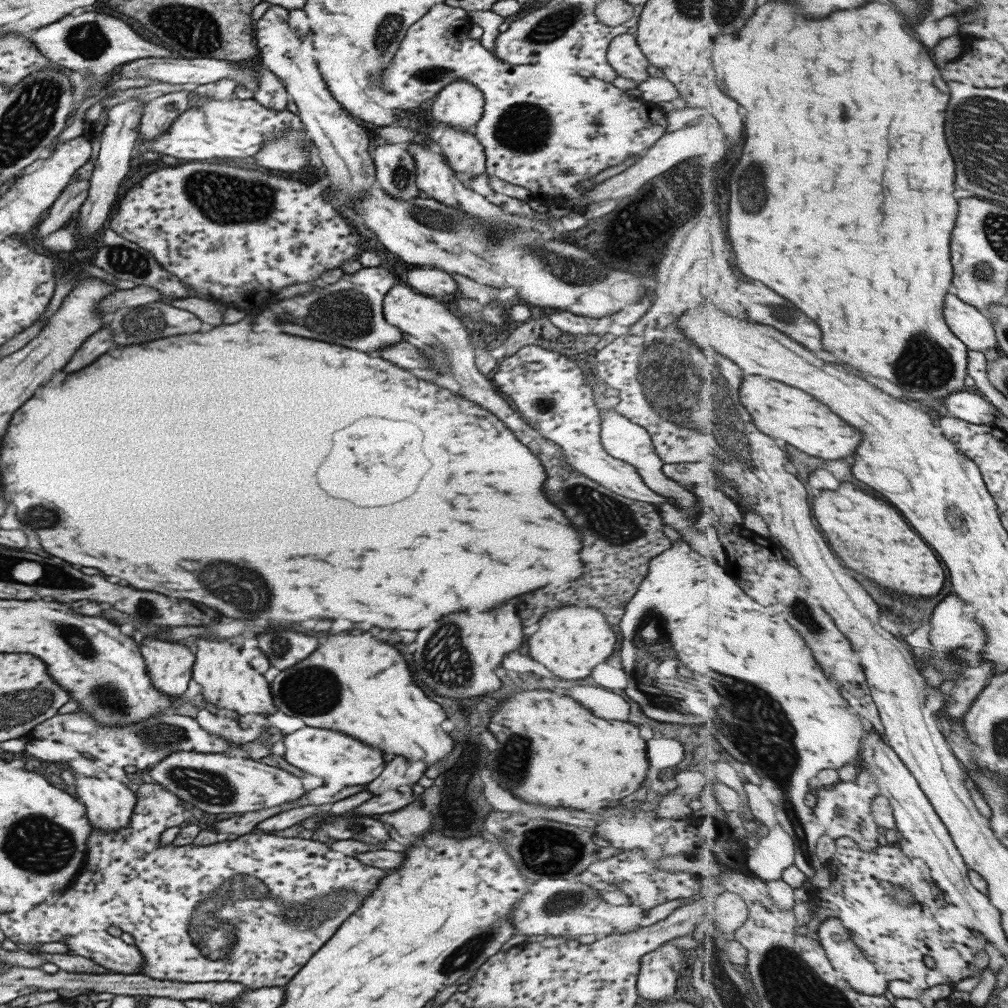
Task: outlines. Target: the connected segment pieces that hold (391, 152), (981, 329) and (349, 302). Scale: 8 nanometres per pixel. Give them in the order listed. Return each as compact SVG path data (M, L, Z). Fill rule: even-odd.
M373 137L372 139L371 155L376 169L376 184L384 192L399 199L413 199L424 196L416 185L417 166L412 154L408 152L408 145L406 142L404 144L389 144L381 137Z
M956 294L947 296L947 321L952 330L959 336L972 350L988 352L990 348L999 348L1000 339L992 318L985 311L980 310L973 304L968 304Z
M381 265L377 267L362 267L357 272L342 276L334 284L317 281L316 288L307 295L285 298L270 305L268 310L256 316L254 324L264 326L266 332L288 332L304 338L324 340L330 344L350 346L362 352L374 352L386 344L396 344L402 340L400 330L384 320L382 314L383 300L388 291L396 284L390 269ZM276 320L280 320L280 328L276 330Z

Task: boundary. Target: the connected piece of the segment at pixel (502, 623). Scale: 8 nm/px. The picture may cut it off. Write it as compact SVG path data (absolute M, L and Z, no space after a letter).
M508 600L502 606L488 612L454 612L432 622L430 626L424 626L418 632L412 654L414 672L420 674L420 682L424 686L434 688L434 692L440 696L480 696L500 688L502 682L494 674L494 668L500 666L504 654L518 650L522 642L522 620L518 616L514 600Z

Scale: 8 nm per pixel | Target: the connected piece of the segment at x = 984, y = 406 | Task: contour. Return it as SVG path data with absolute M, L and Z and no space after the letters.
M966 390L944 398L952 417L967 420L974 424L995 424L998 408L986 397Z

